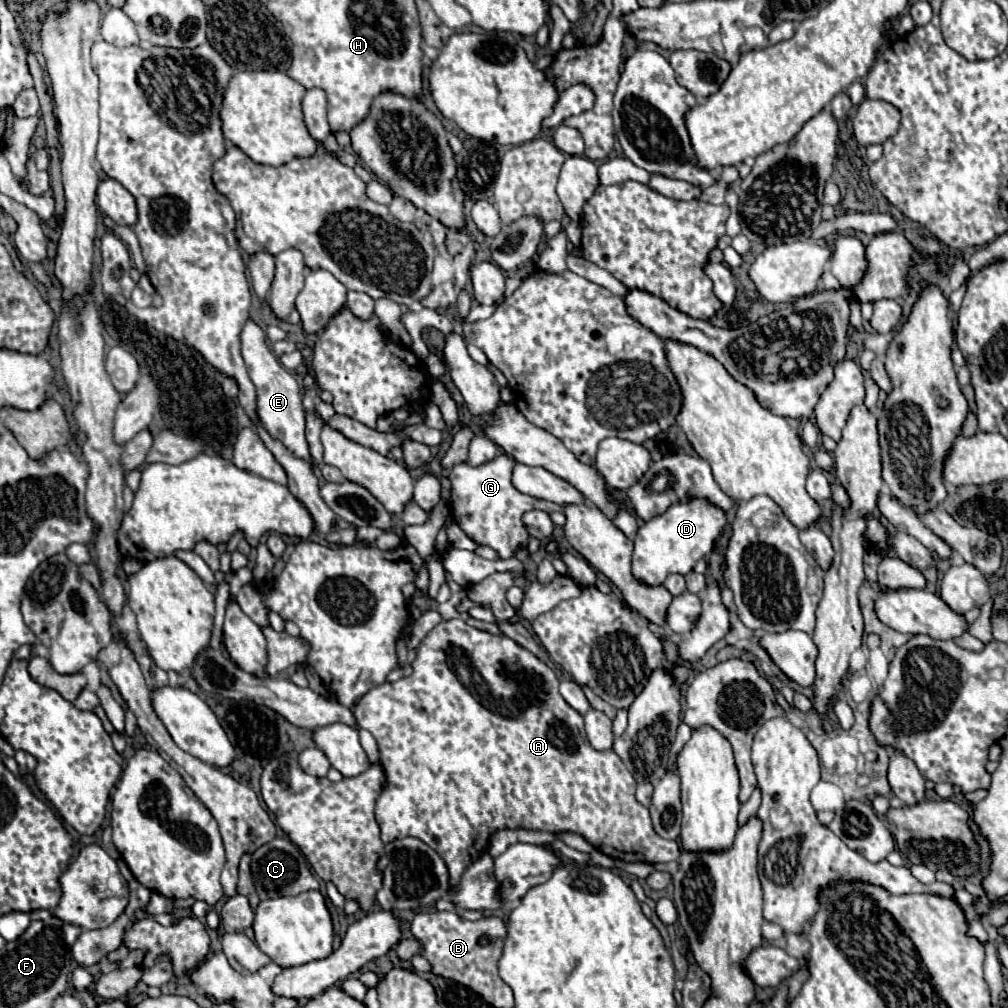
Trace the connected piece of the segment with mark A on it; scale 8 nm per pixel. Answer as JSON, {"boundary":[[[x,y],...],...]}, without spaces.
{"boundary":[[[449,620],[439,622],[419,644],[417,658],[413,660],[413,672],[397,682],[385,682],[383,686],[377,686],[377,692],[367,692],[353,708],[353,716],[359,728],[365,728],[373,734],[379,746],[379,762],[385,772],[385,788],[381,796],[377,798],[377,824],[381,828],[381,840],[385,844],[397,840],[397,838],[419,838],[427,846],[431,846],[447,864],[451,884],[459,882],[459,876],[463,870],[477,860],[489,846],[489,836],[499,828],[525,828],[525,830],[545,830],[545,832],[573,832],[583,836],[595,850],[613,856],[615,860],[623,862],[647,862],[647,864],[665,864],[679,858],[681,848],[677,840],[663,840],[653,824],[649,810],[643,808],[635,800],[635,780],[629,774],[629,770],[623,766],[621,758],[615,752],[597,752],[591,748],[585,736],[585,724],[583,716],[571,708],[563,696],[559,694],[559,678],[557,674],[539,660],[533,652],[519,646],[515,640],[511,640],[505,634],[489,634],[483,630],[477,630],[473,626],[467,626],[463,620]]]}

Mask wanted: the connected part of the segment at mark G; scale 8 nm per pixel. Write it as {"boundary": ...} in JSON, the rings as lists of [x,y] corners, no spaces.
{"boundary":[[[501,454],[481,466],[471,466],[467,462],[455,464],[455,470],[449,476],[449,480],[451,480],[449,510],[451,510],[451,516],[455,518],[455,524],[459,524],[459,528],[477,544],[493,548],[497,552],[499,560],[513,558],[519,548],[527,546],[529,532],[521,520],[525,512],[555,510],[553,502],[525,496],[511,486],[513,466],[515,466],[515,460]]]}

